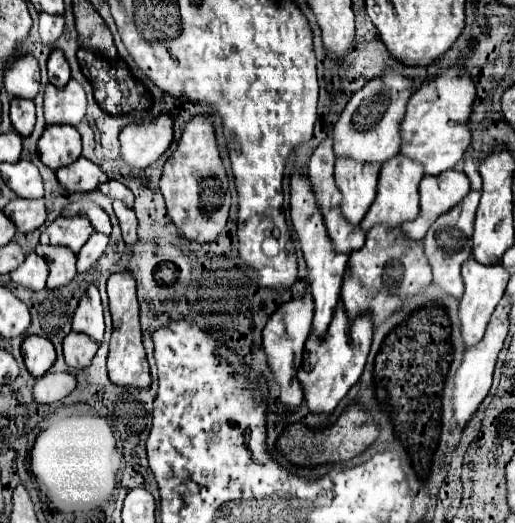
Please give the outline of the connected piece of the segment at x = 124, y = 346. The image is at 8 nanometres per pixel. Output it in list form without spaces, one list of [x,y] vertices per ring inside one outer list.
[[[115,273],[107,281],[107,295],[109,295],[109,309],[113,317],[113,335],[109,345],[109,359],[107,371],[109,379],[121,387],[135,387],[147,389],[151,385],[149,363],[145,357],[143,341],[141,341],[141,325],[139,325],[139,303],[135,295],[135,279],[129,273]]]

